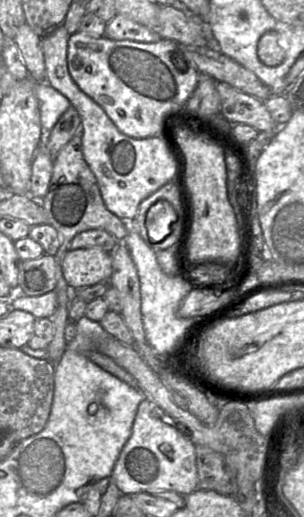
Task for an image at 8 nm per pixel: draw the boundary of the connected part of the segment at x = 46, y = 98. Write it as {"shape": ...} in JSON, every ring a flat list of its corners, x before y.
{"shape":[[38,82,35,93,39,102,41,125,48,133,60,116,72,105,63,94,47,82]]}

